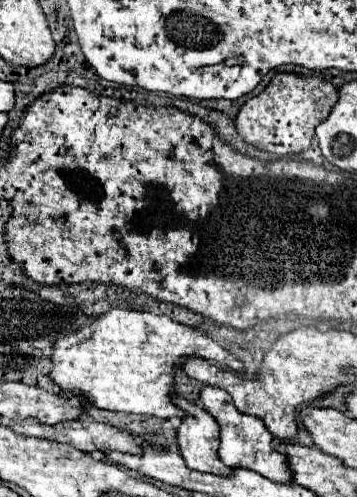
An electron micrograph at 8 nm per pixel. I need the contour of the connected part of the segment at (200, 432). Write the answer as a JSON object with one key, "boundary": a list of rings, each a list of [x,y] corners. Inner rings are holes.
{"boundary":[[[173,394],[171,400],[185,412],[181,426],[177,428],[177,444],[187,468],[225,476],[229,472],[229,466],[225,466],[217,456],[219,426],[215,418],[201,406],[177,394]]]}

